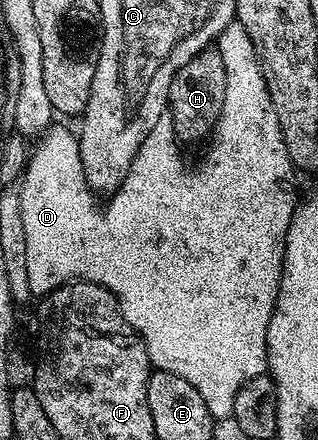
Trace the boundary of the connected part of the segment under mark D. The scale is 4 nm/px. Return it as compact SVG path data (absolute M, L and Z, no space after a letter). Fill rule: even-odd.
M239 22L230 23L222 31L217 40L217 49L221 53L221 61L225 61L225 101L221 109L221 117L217 121L213 134L210 136L211 148L203 155L203 160L196 167L183 167L183 159L179 156L181 144L175 133L175 124L170 114L164 113L157 125L149 129L149 137L141 141L141 149L133 157L129 165L129 173L125 181L110 196L107 207L101 207L96 192L87 183L81 165L80 145L78 136L70 126L63 130L63 155L59 155L59 167L35 167L28 163L19 185L21 197L21 215L25 230L25 262L29 287L32 296L42 297L55 291L61 284L69 282L87 282L100 284L115 294L119 302L119 311L129 321L129 325L137 334L143 336L143 344L147 356L151 358L152 368L169 373L177 373L177 377L185 377L201 398L209 413L217 421L230 420L235 414L235 402L241 385L253 381L253 377L267 371L267 334L269 333L269 317L273 317L275 302L279 296L279 282L283 276L283 258L285 257L285 241L289 233L289 221L297 206L295 199L295 175L291 166L291 158L285 149L285 141L281 137L281 125L277 125L277 109L273 109L273 101L269 97L269 89L265 85L263 70L259 64L257 53L253 49L253 41L249 41L249 33ZM71 147L75 147L75 171L67 171L71 167Z

